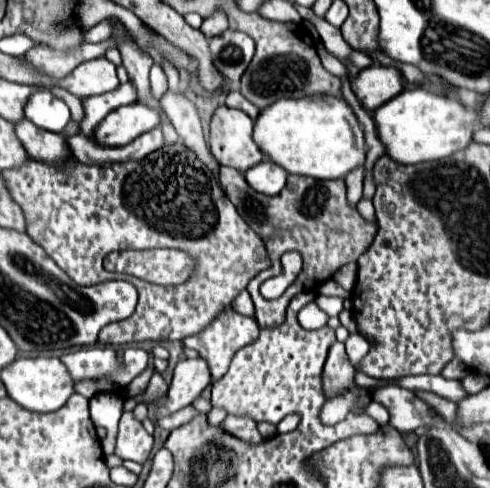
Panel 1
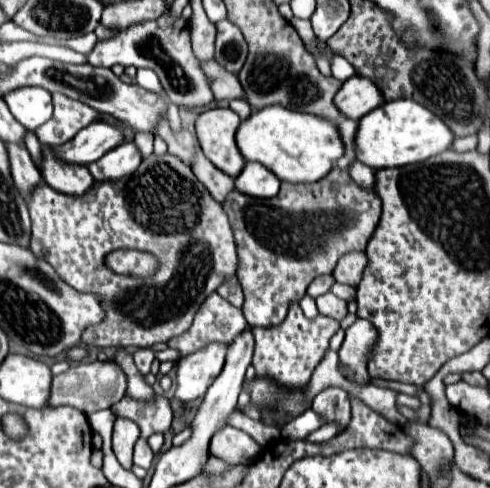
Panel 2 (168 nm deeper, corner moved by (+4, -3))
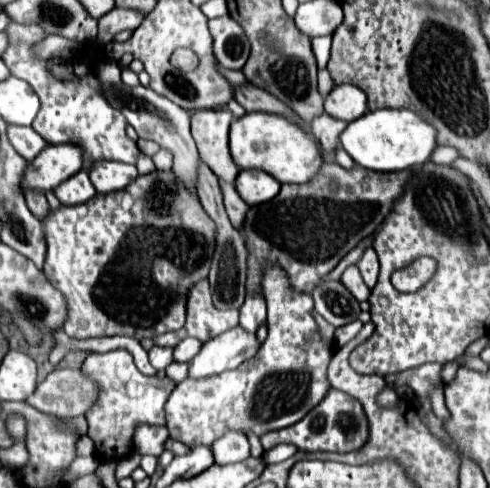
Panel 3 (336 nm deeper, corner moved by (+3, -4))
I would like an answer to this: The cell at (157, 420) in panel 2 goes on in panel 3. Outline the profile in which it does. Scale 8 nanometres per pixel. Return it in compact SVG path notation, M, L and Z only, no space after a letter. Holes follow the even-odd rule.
M140 423L136 425L136 433L134 433L134 449L138 453L150 453L150 455L162 455L164 451L164 443L168 441L170 433L166 425L148 425L148 423Z

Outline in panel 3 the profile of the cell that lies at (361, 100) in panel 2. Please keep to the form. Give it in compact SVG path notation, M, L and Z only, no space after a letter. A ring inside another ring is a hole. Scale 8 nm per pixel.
M350 83L336 85L332 93L326 97L324 109L328 115L350 123L368 111L368 97L356 85L350 85Z

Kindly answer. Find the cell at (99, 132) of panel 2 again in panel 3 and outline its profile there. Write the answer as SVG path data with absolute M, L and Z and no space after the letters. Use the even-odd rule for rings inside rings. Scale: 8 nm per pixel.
M62 143L62 145L48 145L32 163L26 167L26 175L22 177L24 189L42 189L44 193L54 189L54 185L60 185L66 177L72 177L84 167L84 149L74 143Z

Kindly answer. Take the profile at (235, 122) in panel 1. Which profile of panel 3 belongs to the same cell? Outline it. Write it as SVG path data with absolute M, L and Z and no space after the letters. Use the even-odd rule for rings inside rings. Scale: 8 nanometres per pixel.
M206 109L192 115L192 133L200 159L224 181L234 181L240 173L230 157L228 127L234 115L228 109Z

